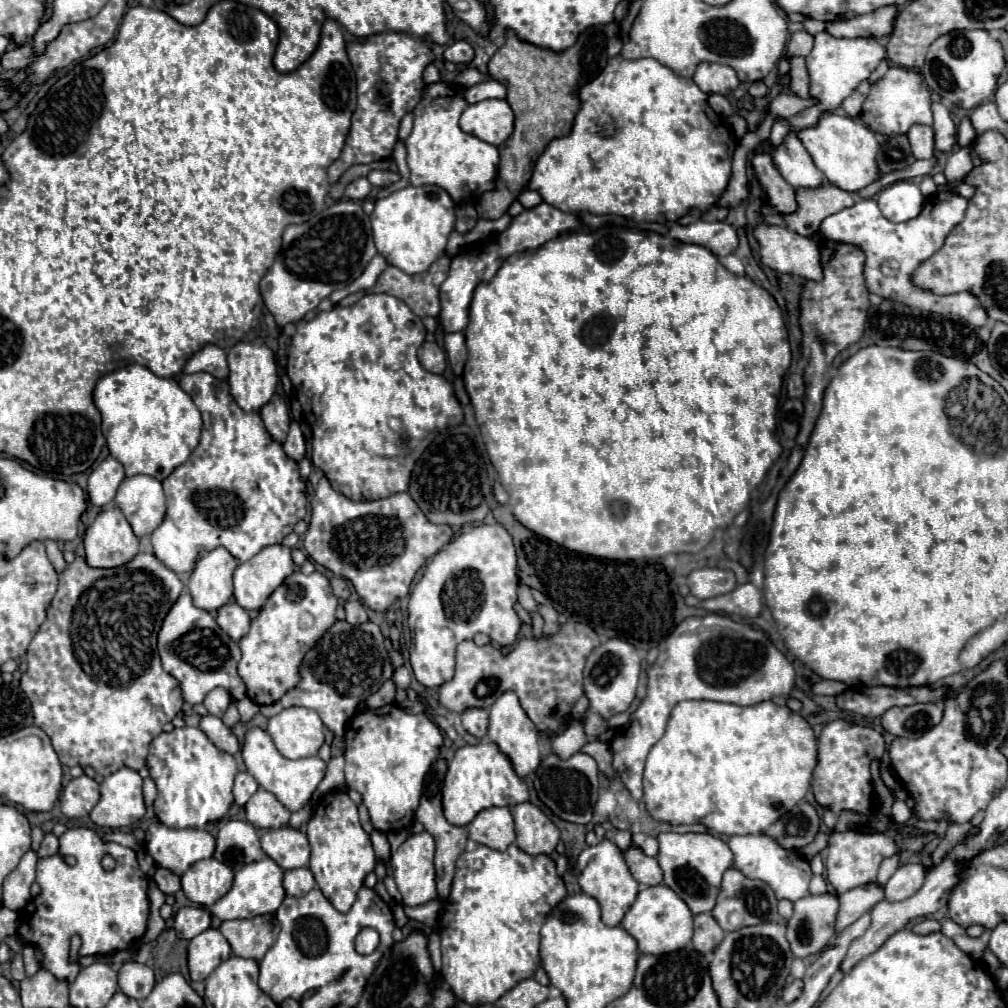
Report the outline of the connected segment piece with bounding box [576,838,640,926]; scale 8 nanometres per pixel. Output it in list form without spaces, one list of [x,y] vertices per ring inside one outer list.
[[[602,840],[600,844],[596,846],[588,846],[580,852],[578,856],[578,862],[576,862],[578,870],[580,870],[580,876],[578,876],[578,884],[580,888],[598,900],[600,908],[602,908],[602,922],[608,924],[608,926],[618,926],[626,914],[626,910],[632,906],[632,902],[636,900],[636,894],[638,894],[638,882],[632,878],[626,862],[624,862],[624,856],[622,856],[622,850],[610,842],[610,840]]]

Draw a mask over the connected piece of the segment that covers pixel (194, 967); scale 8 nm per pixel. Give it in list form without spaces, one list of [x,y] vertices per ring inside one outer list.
[[[208,928],[206,932],[198,934],[188,944],[188,968],[190,978],[196,982],[206,980],[220,962],[230,958],[230,944],[220,934],[218,928]]]

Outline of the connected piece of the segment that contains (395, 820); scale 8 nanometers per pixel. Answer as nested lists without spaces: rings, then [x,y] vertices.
[[[398,704],[388,706],[384,710],[380,708],[366,708],[360,714],[356,714],[346,730],[344,736],[344,758],[346,758],[346,782],[348,788],[354,788],[362,794],[362,802],[370,812],[372,824],[380,832],[396,832],[404,830],[412,824],[414,812],[418,808],[422,786],[426,772],[430,770],[432,762],[440,756],[440,746],[444,742],[444,734],[440,726],[436,726],[424,712],[422,714],[408,714]]]

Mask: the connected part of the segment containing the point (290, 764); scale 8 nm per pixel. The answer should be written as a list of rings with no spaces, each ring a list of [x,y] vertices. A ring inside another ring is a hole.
[[[258,726],[248,728],[248,732],[244,734],[242,758],[244,758],[246,770],[256,778],[256,782],[264,790],[272,792],[290,812],[300,810],[310,800],[312,792],[316,790],[316,786],[320,784],[320,780],[326,774],[326,762],[320,756],[310,756],[310,758],[300,758],[300,760],[288,760],[288,758],[284,758],[276,750],[270,734],[266,730],[258,728]]]

